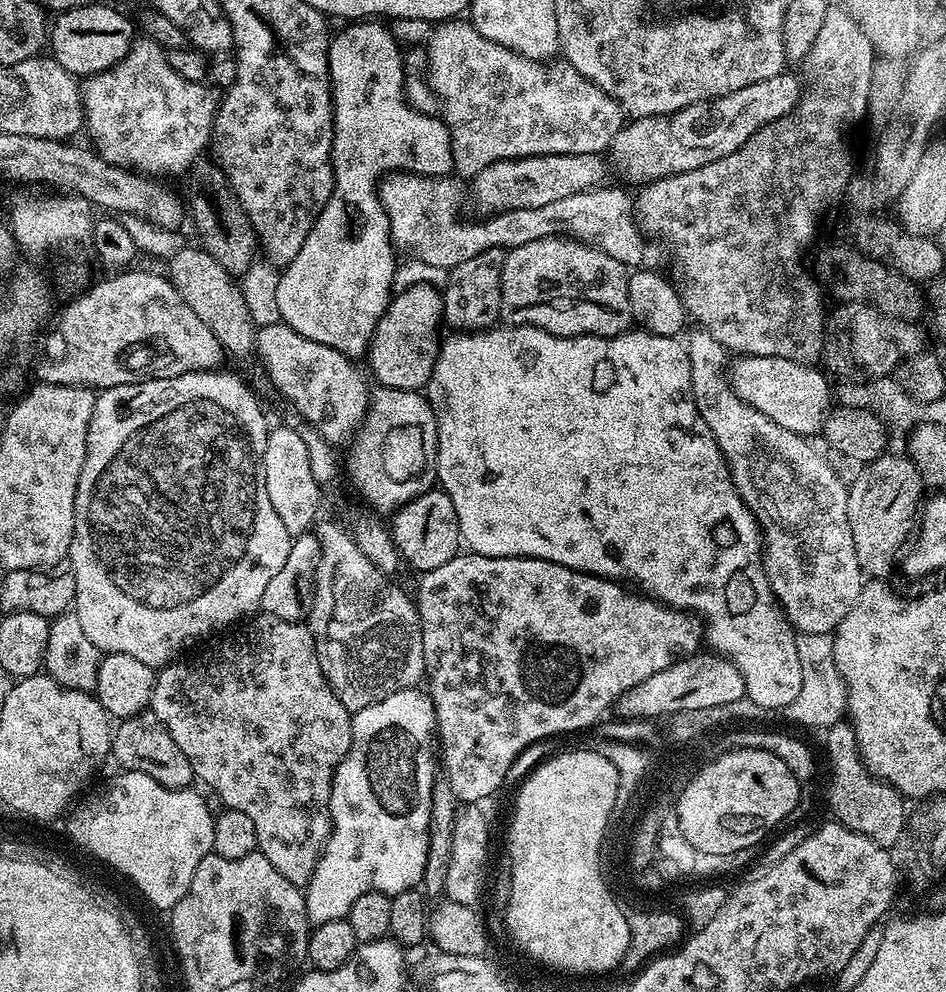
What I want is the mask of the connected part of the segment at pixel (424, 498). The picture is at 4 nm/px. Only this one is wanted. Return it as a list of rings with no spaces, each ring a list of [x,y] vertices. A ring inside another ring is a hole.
[[[429,490],[406,502],[396,509],[391,520],[391,536],[400,559],[405,565],[417,568],[417,573],[438,570],[438,566],[446,566],[446,562],[450,562],[450,558],[454,558],[461,551],[458,518],[454,514],[450,498],[443,490]]]

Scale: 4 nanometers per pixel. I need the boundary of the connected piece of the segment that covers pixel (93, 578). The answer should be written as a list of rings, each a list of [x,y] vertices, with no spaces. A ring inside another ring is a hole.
[[[220,371],[184,372],[180,376],[147,378],[141,384],[133,382],[107,388],[96,397],[86,434],[82,474],[78,478],[74,498],[74,534],[67,563],[72,566],[76,587],[75,623],[101,653],[130,654],[130,658],[138,658],[138,662],[146,662],[146,666],[159,670],[177,659],[191,640],[208,636],[211,632],[219,633],[251,617],[260,608],[267,584],[274,579],[274,574],[278,574],[278,570],[282,570],[282,566],[286,566],[286,554],[290,554],[294,538],[286,526],[282,526],[282,518],[274,514],[274,506],[270,506],[270,494],[266,494],[262,470],[262,454],[266,450],[270,424],[264,421],[264,412],[255,394],[232,373]]]

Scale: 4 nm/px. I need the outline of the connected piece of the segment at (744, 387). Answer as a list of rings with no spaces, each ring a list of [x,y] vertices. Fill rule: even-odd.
[[[740,356],[733,360],[736,361],[730,364],[730,389],[743,407],[759,413],[796,438],[812,436],[815,432],[817,435],[823,429],[824,417],[830,411],[828,384],[824,381],[823,371],[815,372],[812,366],[765,356]]]

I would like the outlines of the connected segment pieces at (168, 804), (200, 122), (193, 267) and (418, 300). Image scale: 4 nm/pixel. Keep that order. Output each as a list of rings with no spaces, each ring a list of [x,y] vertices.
[[[141,772],[117,773],[71,809],[68,832],[74,843],[121,872],[154,907],[171,910],[190,890],[198,862],[213,855],[216,816],[191,787],[167,788]]]
[[[151,38],[133,39],[132,48],[129,49],[128,53],[126,53],[113,68],[107,68],[105,72],[99,72],[98,74],[89,76],[79,85],[80,101],[84,107],[84,128],[86,129],[86,136],[88,132],[89,138],[92,139],[92,141],[90,141],[91,147],[94,149],[96,155],[101,156],[106,163],[115,164],[117,168],[127,168],[136,174],[147,174],[152,178],[160,178],[156,176],[176,176],[179,172],[180,175],[187,173],[192,163],[200,158],[205,149],[209,147],[212,139],[212,117],[216,115],[218,96],[215,96],[210,89],[204,88],[205,85],[203,83],[188,81],[176,73],[168,62],[168,55],[169,53]]]
[[[184,246],[169,257],[166,277],[171,282],[186,306],[202,319],[218,338],[221,347],[244,358],[255,351],[255,327],[249,318],[241,287],[219,266],[216,259],[203,249]]]
[[[434,285],[410,286],[393,295],[378,326],[372,331],[372,342],[366,353],[366,361],[372,367],[379,387],[411,392],[427,385],[436,355],[440,353],[443,314],[444,298],[441,289]]]

